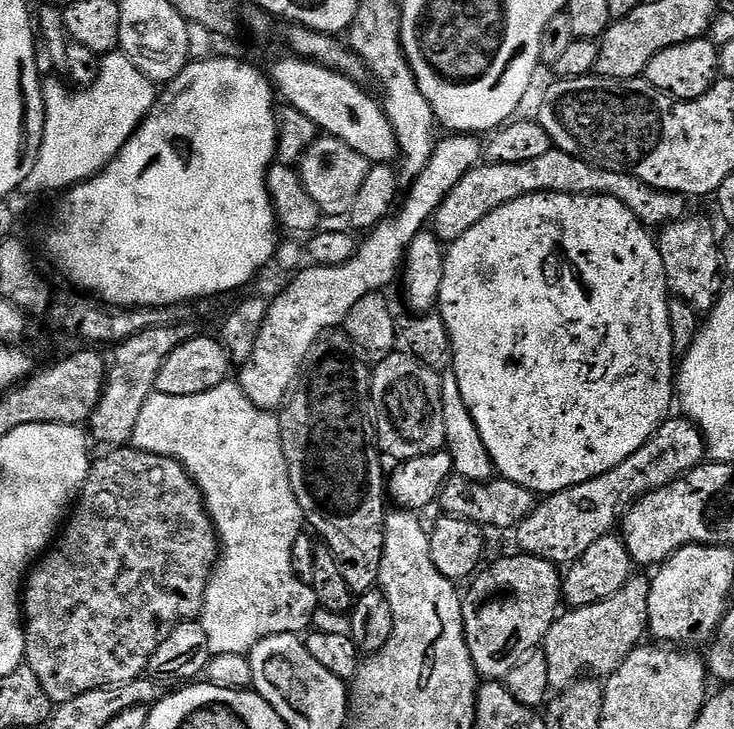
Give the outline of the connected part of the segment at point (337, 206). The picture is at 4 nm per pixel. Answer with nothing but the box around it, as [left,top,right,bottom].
[298,134,370,218]

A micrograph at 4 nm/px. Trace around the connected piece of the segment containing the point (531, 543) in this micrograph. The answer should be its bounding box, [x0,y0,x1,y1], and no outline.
[514,418,705,566]

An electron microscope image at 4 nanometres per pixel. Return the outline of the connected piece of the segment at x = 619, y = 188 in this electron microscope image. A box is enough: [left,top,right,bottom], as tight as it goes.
[434,150,686,242]

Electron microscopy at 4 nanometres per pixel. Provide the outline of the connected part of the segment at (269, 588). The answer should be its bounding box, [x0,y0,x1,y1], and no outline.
[131,382,318,654]

